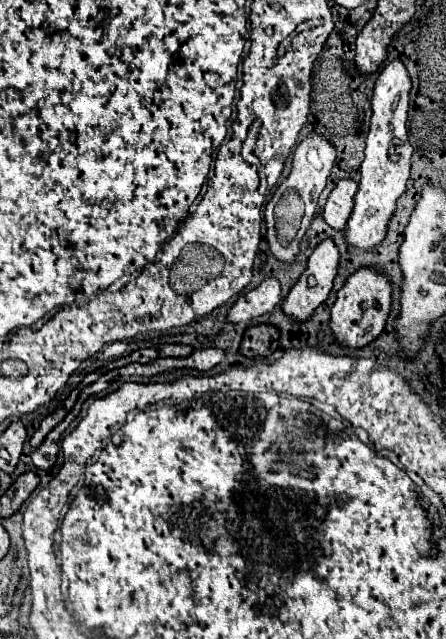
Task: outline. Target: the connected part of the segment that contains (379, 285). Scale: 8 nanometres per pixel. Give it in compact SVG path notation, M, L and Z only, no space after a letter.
M360 268L352 274L344 288L338 292L338 298L330 314L330 330L334 340L344 348L364 348L374 338L378 338L386 326L392 302L392 284L390 280L372 268Z

